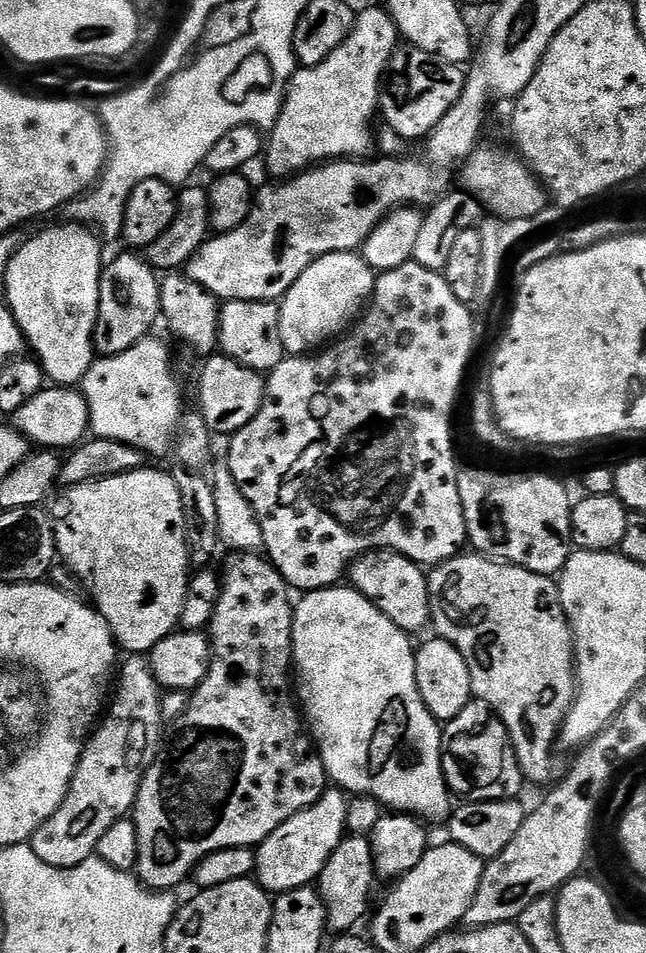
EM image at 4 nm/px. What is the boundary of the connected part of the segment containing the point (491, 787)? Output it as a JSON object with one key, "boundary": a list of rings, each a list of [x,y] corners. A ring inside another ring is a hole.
{"boundary":[[[473,699],[472,703],[442,728],[440,751],[444,757],[444,779],[448,782],[451,795],[473,800],[515,800],[521,794],[516,783],[522,777],[514,767],[510,755],[512,740],[506,726],[486,702]]]}

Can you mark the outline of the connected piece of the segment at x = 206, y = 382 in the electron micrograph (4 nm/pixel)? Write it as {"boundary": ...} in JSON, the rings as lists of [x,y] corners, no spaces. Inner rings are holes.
{"boundary":[[[213,354],[207,357],[203,363],[204,369],[200,372],[200,404],[198,404],[198,411],[202,414],[206,426],[213,434],[220,434],[220,432],[231,434],[242,430],[242,426],[249,424],[254,418],[254,414],[258,414],[258,410],[262,406],[265,377],[252,368],[242,366],[237,360],[232,360],[223,354]]]}

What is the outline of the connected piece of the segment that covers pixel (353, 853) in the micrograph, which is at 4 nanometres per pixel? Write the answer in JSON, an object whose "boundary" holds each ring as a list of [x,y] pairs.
{"boundary":[[[345,835],[338,850],[330,854],[330,862],[326,862],[318,881],[318,891],[326,910],[328,928],[334,930],[333,933],[351,933],[355,929],[352,927],[364,915],[369,915],[368,903],[372,900],[372,883],[377,883],[377,880],[371,839],[368,836]]]}

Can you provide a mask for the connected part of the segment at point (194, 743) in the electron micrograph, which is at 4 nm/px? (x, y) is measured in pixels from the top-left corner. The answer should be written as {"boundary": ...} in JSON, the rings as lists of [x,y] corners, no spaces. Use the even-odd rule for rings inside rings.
{"boundary":[[[237,552],[229,555],[228,565],[222,571],[220,581],[220,597],[212,615],[212,622],[206,632],[212,645],[212,657],[206,678],[202,678],[200,685],[188,697],[188,709],[177,720],[171,721],[172,733],[167,733],[162,747],[155,753],[154,759],[145,767],[144,777],[136,795],[134,819],[138,830],[138,862],[135,871],[141,880],[153,890],[176,890],[184,879],[193,875],[194,869],[202,858],[214,854],[218,850],[227,848],[255,849],[267,836],[274,834],[282,822],[286,822],[294,814],[314,806],[318,798],[329,787],[330,781],[324,771],[324,763],[320,753],[316,751],[309,733],[306,731],[305,721],[294,703],[293,693],[290,691],[290,669],[292,662],[292,613],[294,600],[290,595],[288,583],[282,578],[279,570],[272,565],[272,561],[263,555],[254,552]]]}

